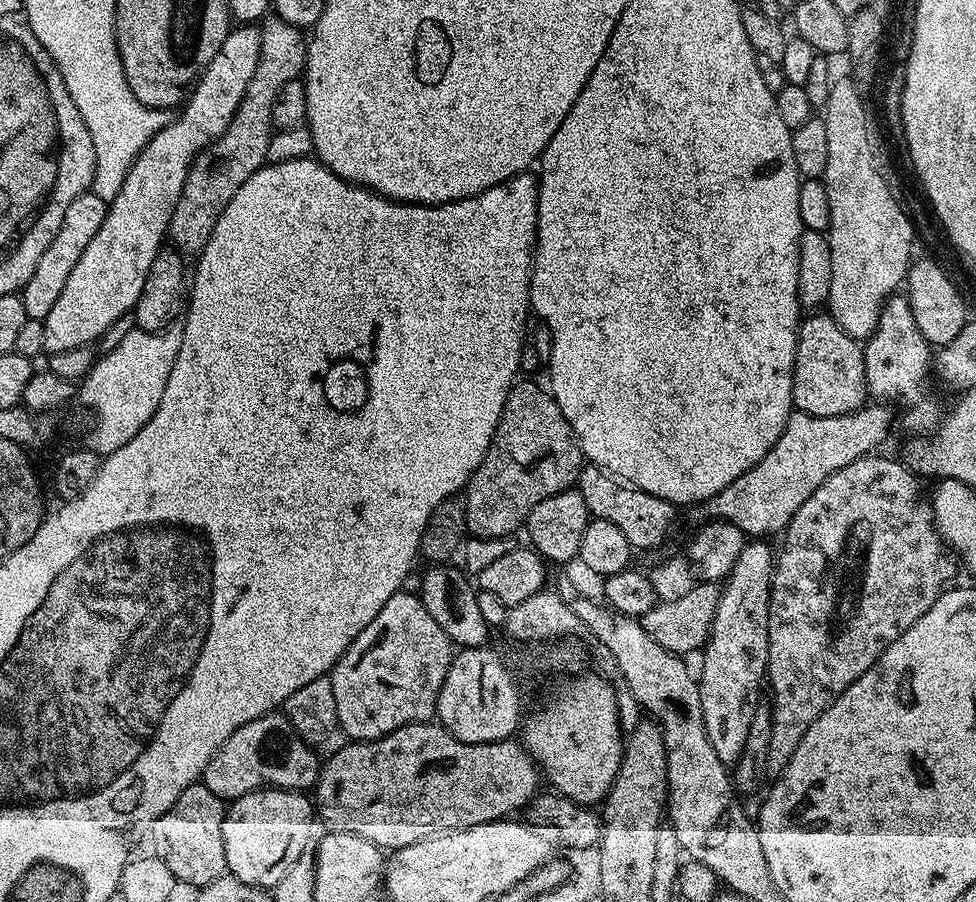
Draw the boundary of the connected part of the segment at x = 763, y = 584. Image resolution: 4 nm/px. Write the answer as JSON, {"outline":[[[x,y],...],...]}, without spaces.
{"outline":[[[749,539],[742,554],[738,554],[738,562],[734,562],[734,570],[723,585],[716,607],[716,617],[712,623],[712,633],[702,649],[704,661],[700,664],[700,672],[698,668],[702,718],[706,722],[710,746],[714,746],[714,754],[718,754],[718,758],[726,766],[735,765],[736,759],[742,754],[742,746],[746,746],[746,734],[750,734],[754,710],[762,702],[760,687],[765,687],[768,670],[768,619],[773,567],[774,548],[763,539]]]}

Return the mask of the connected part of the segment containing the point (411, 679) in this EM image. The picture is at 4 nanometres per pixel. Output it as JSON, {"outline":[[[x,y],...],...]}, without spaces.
{"outline":[[[408,590],[394,593],[390,602],[378,610],[378,618],[374,618],[358,638],[354,638],[352,645],[332,667],[330,679],[339,731],[344,731],[349,741],[376,740],[407,724],[431,721],[436,715],[438,694],[442,690],[442,682],[446,682],[453,655],[451,638],[438,622],[434,622],[434,618],[430,618],[419,595],[412,593],[411,596]]]}

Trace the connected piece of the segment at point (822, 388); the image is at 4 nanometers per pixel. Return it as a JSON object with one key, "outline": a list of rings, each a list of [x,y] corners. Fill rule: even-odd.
{"outline":[[[812,314],[796,333],[796,361],[792,375],[792,402],[799,411],[815,416],[857,412],[869,399],[861,341],[846,334],[827,314]]]}

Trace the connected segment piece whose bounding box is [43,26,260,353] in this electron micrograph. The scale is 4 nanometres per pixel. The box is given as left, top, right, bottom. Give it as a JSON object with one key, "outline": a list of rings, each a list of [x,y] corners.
{"outline":[[[256,26],[236,27],[229,31],[226,42],[222,42],[218,54],[214,54],[207,68],[200,73],[198,83],[191,89],[183,105],[184,113],[181,116],[177,115],[171,124],[158,130],[158,134],[154,134],[154,138],[146,142],[146,146],[130,166],[126,182],[122,182],[122,190],[118,190],[118,194],[109,203],[106,222],[102,222],[102,230],[94,234],[94,239],[90,241],[90,246],[86,246],[82,258],[78,258],[74,270],[70,270],[70,278],[66,278],[62,294],[58,294],[58,302],[54,302],[50,314],[46,314],[43,320],[46,330],[44,346],[49,353],[72,352],[75,348],[86,347],[87,344],[95,345],[106,329],[114,326],[114,322],[118,322],[122,314],[132,312],[139,302],[146,274],[150,274],[150,266],[165,243],[168,223],[184,189],[193,160],[201,155],[209,144],[216,143],[216,139],[230,126],[238,110],[238,102],[242,102],[246,86],[250,86],[250,78],[254,78],[254,70],[260,57],[260,29]]]}

